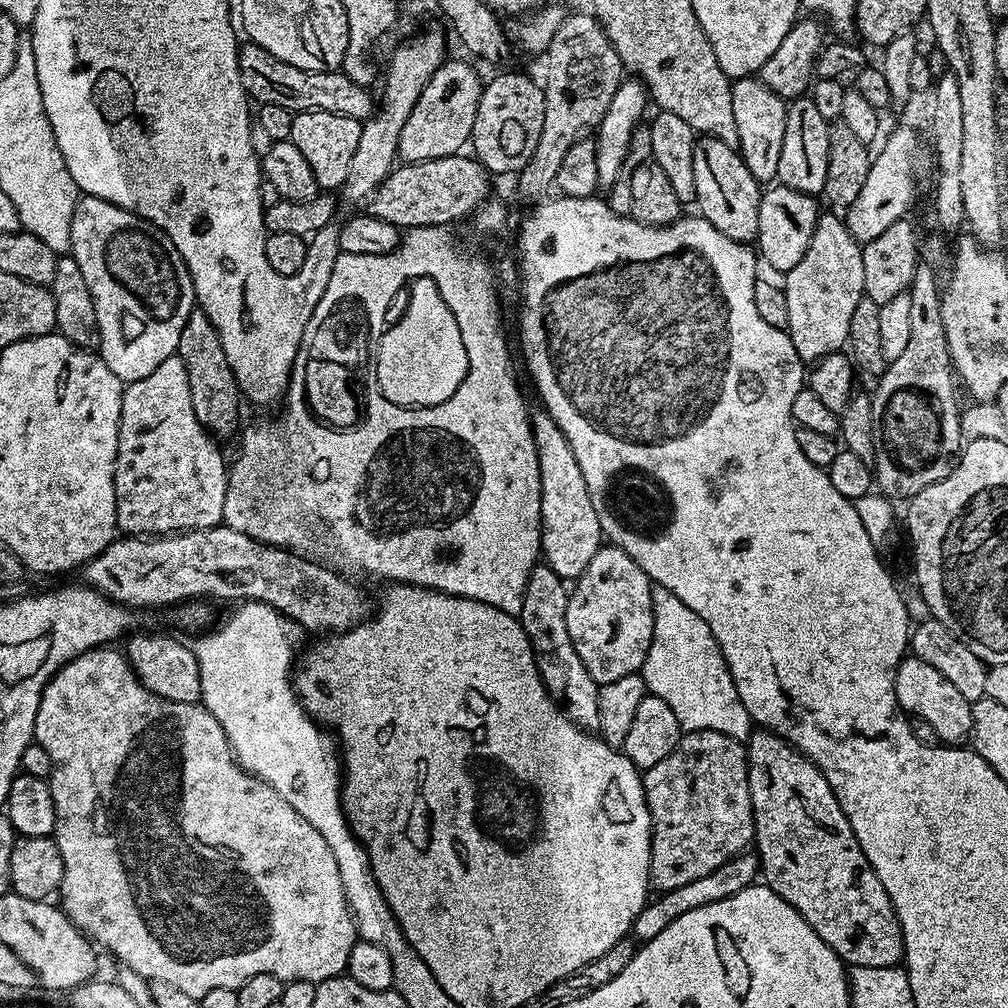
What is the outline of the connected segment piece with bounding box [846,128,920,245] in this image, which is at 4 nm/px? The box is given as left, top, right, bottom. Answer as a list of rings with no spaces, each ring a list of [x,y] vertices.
[[[896,128],[888,136],[888,141],[875,153],[870,174],[866,174],[866,182],[858,198],[846,209],[846,223],[849,234],[866,245],[878,234],[890,230],[894,222],[905,219],[909,215],[908,207],[912,204],[912,159],[920,148],[920,140],[912,128]]]

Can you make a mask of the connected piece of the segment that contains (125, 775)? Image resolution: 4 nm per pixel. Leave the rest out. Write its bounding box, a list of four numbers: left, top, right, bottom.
[34,646,358,1000]

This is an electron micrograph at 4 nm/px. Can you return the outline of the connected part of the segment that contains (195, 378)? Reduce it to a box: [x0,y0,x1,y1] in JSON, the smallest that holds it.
[176,310,242,437]

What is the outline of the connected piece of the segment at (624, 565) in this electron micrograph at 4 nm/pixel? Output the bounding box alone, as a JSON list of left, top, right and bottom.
[566,546,654,684]

